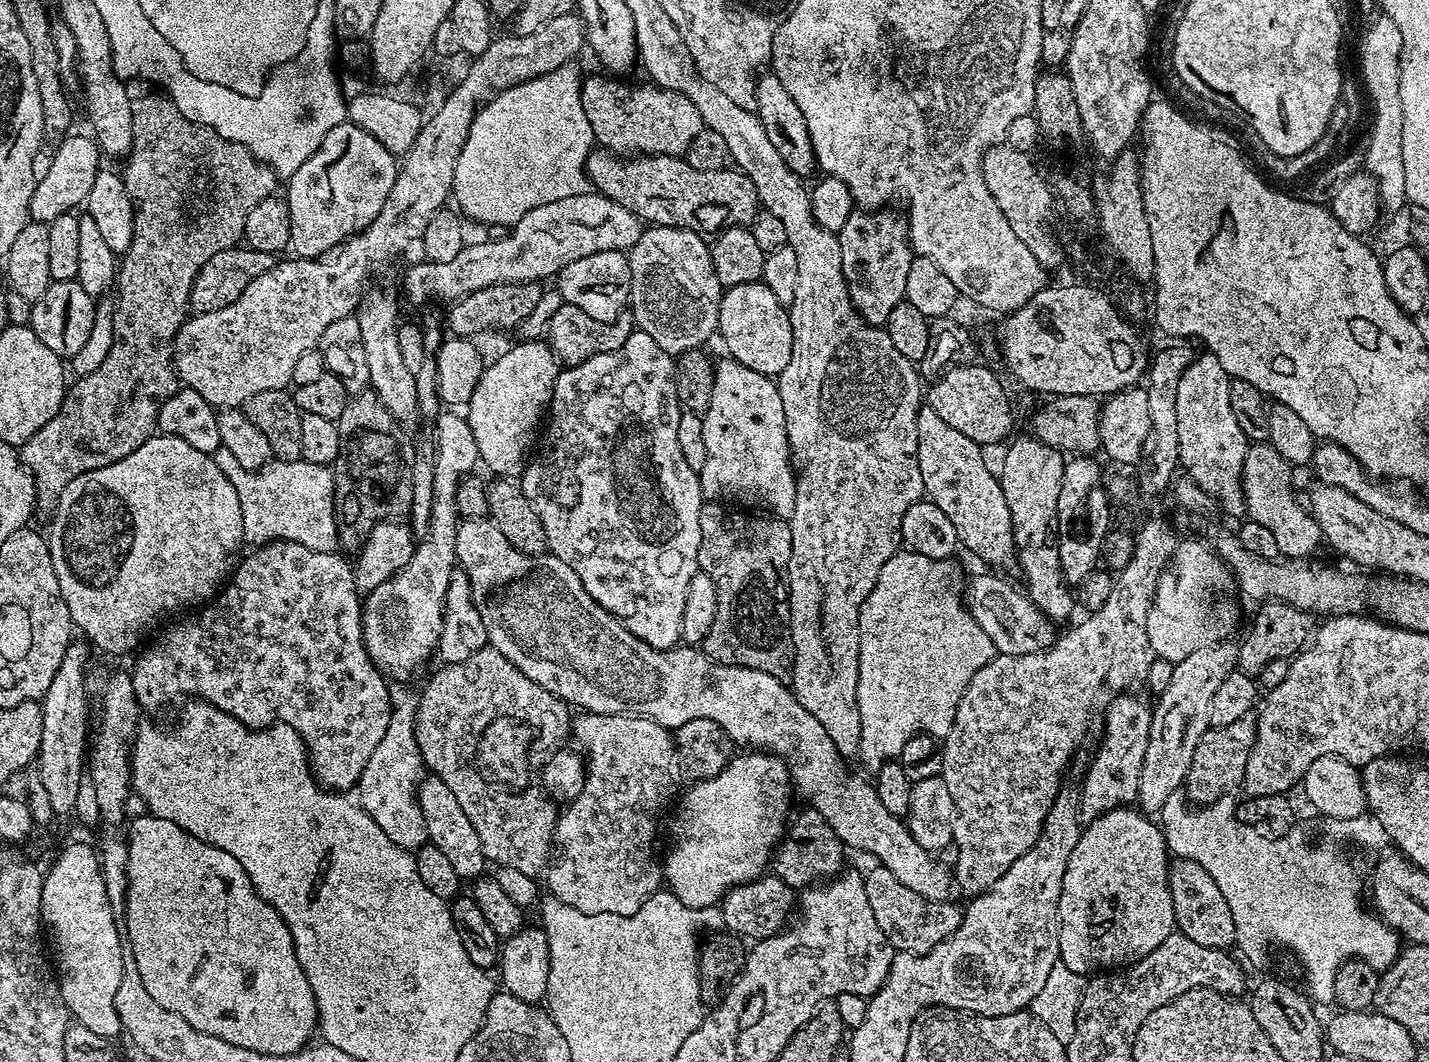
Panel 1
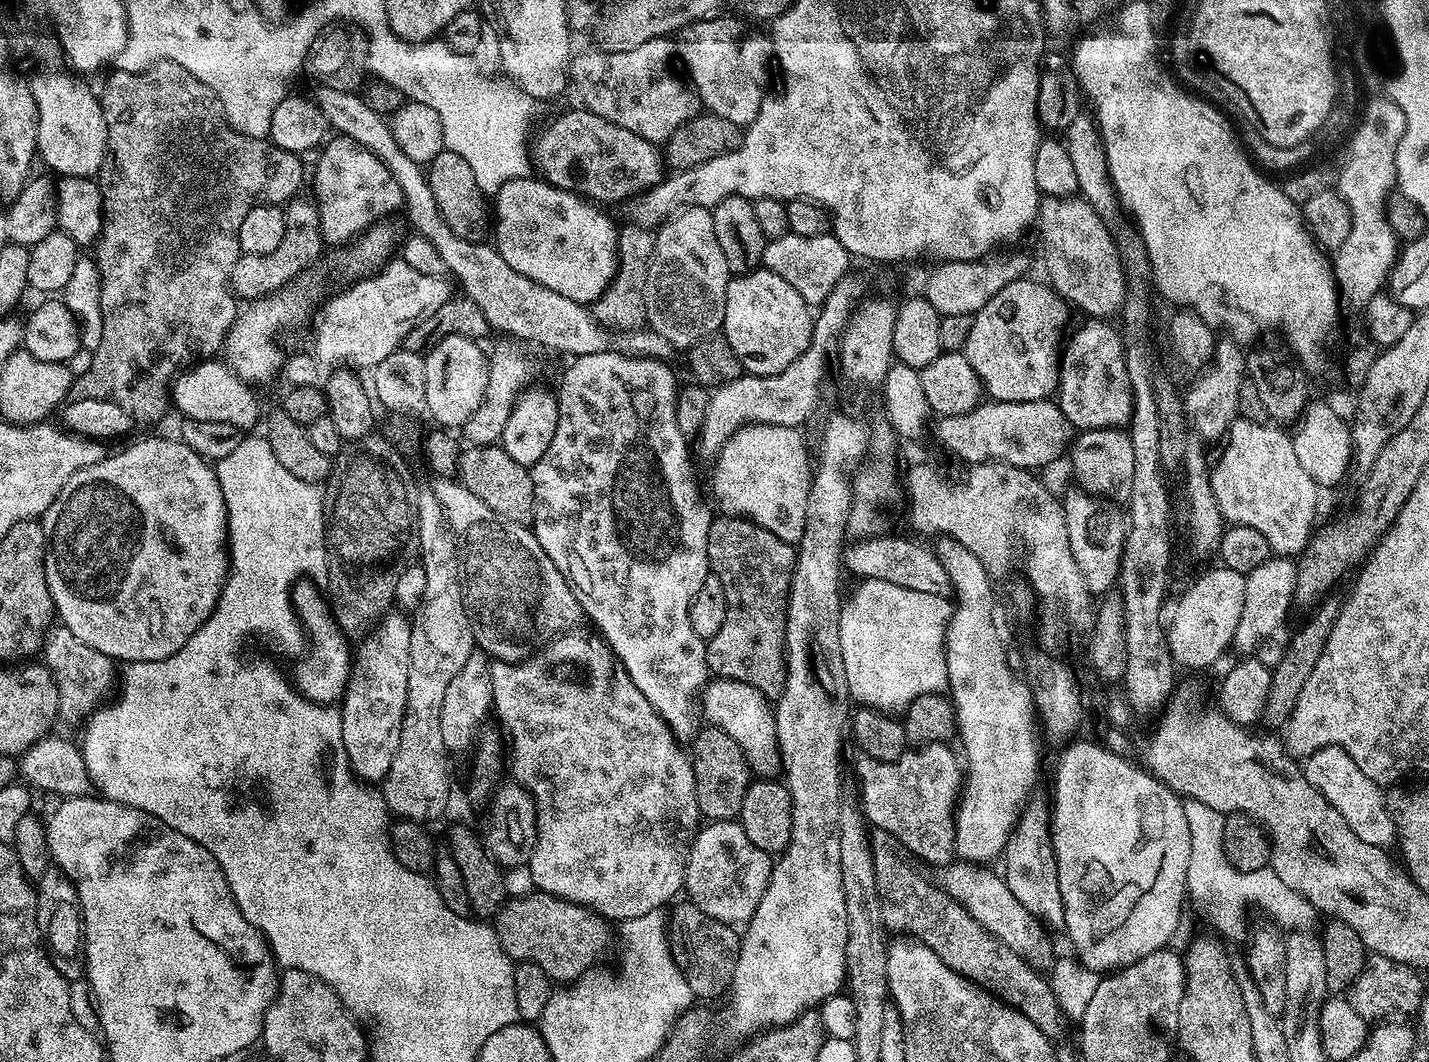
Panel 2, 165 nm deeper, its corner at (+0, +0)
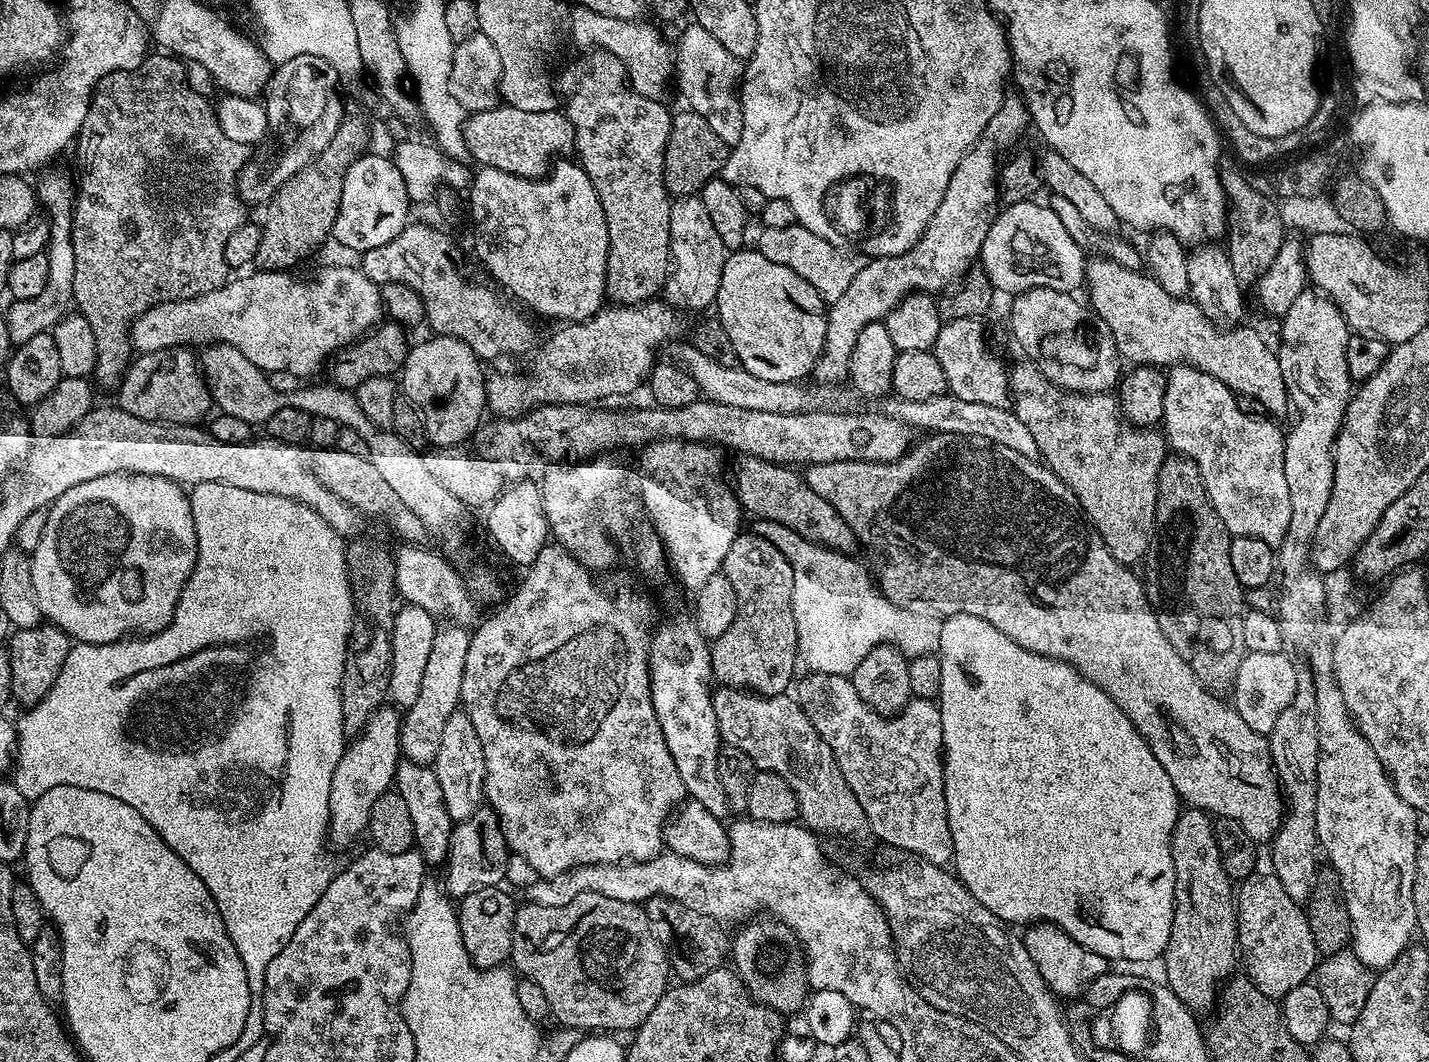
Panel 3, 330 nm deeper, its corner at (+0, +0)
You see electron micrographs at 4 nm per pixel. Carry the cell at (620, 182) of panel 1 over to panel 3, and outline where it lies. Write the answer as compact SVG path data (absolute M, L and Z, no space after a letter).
M506 103L485 112L471 113L465 119L462 131L467 155L472 155L477 165L502 170L527 180L539 180L547 176L554 161L567 157L576 142L574 126L563 111L531 113Z

